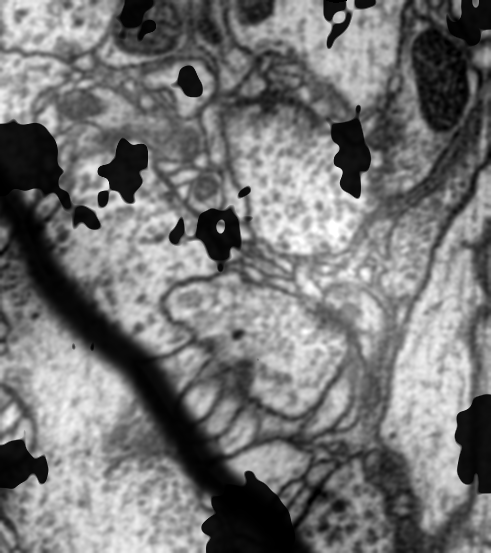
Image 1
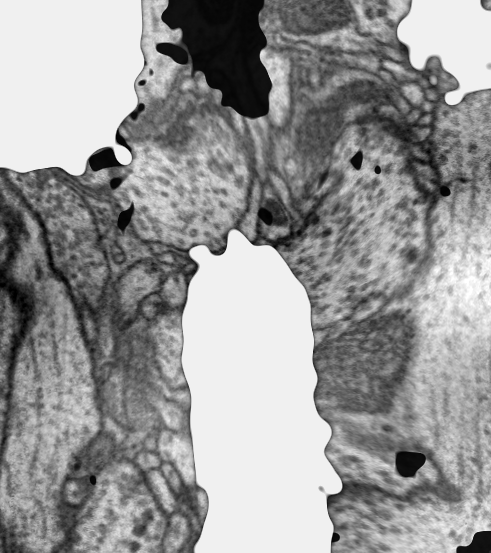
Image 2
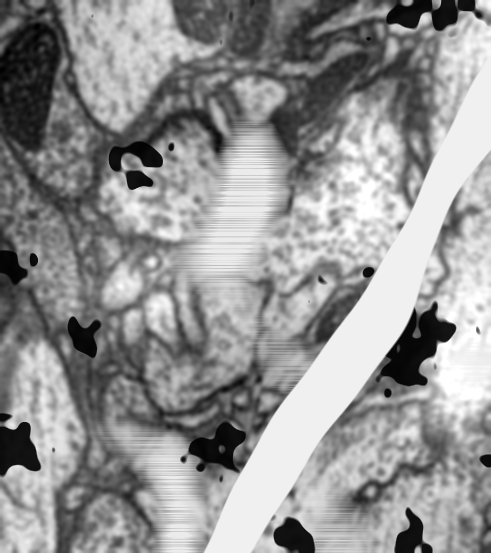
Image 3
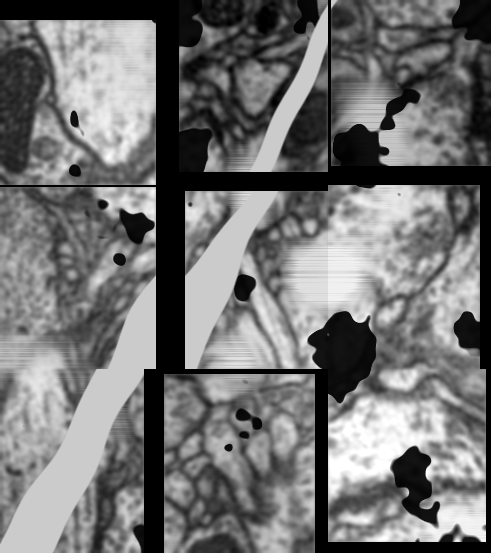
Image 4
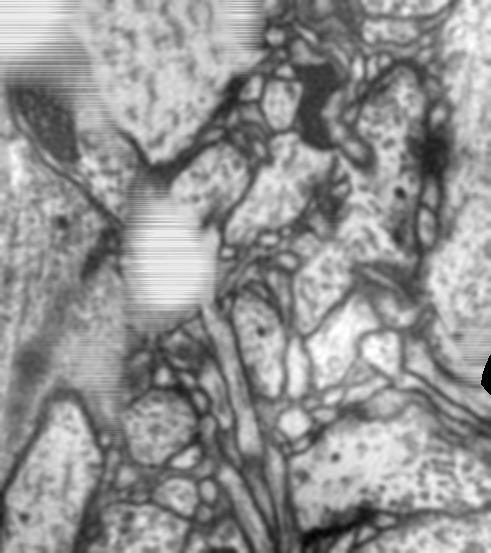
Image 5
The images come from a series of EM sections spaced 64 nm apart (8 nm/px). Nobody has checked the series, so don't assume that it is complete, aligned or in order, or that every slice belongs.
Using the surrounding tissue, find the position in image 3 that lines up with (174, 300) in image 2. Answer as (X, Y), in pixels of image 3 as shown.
(157, 316)

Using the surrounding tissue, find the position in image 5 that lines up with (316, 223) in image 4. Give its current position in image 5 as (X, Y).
(292, 226)

